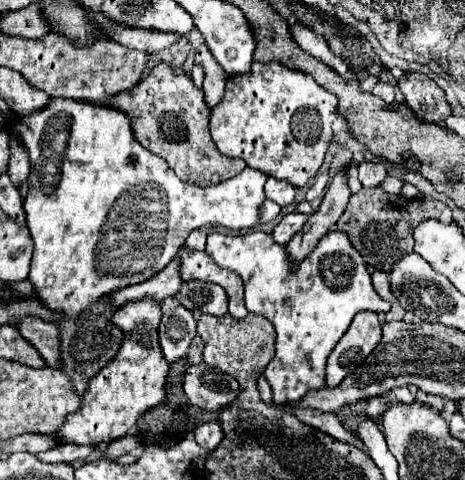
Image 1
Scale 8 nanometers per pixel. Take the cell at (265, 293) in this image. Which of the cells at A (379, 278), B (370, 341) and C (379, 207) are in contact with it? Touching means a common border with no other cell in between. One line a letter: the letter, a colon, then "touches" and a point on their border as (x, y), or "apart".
A: touches (374, 286)
B: touches (338, 341)
C: touches (352, 245)

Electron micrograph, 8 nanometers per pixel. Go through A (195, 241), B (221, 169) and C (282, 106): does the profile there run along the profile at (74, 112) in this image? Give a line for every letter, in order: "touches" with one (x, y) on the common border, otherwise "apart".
A: touches (189, 233)
B: touches (162, 157)
C: touches (257, 170)

